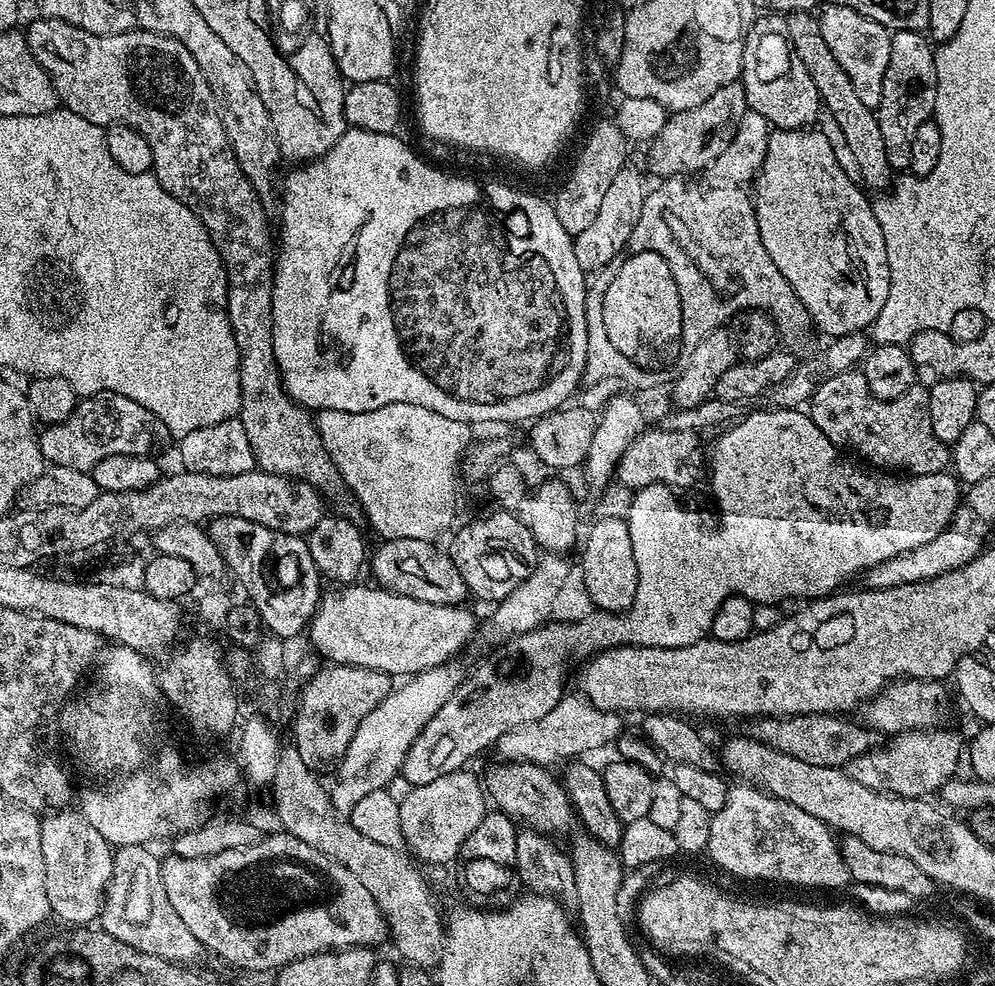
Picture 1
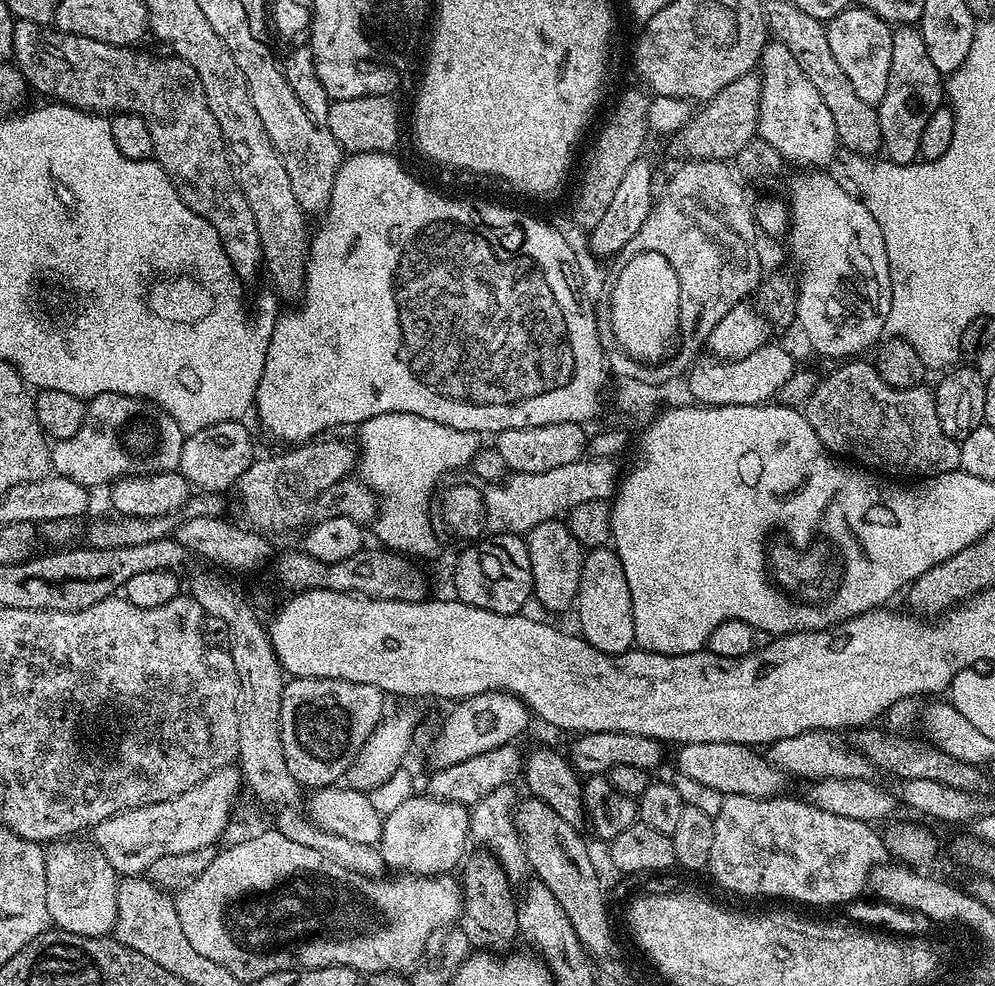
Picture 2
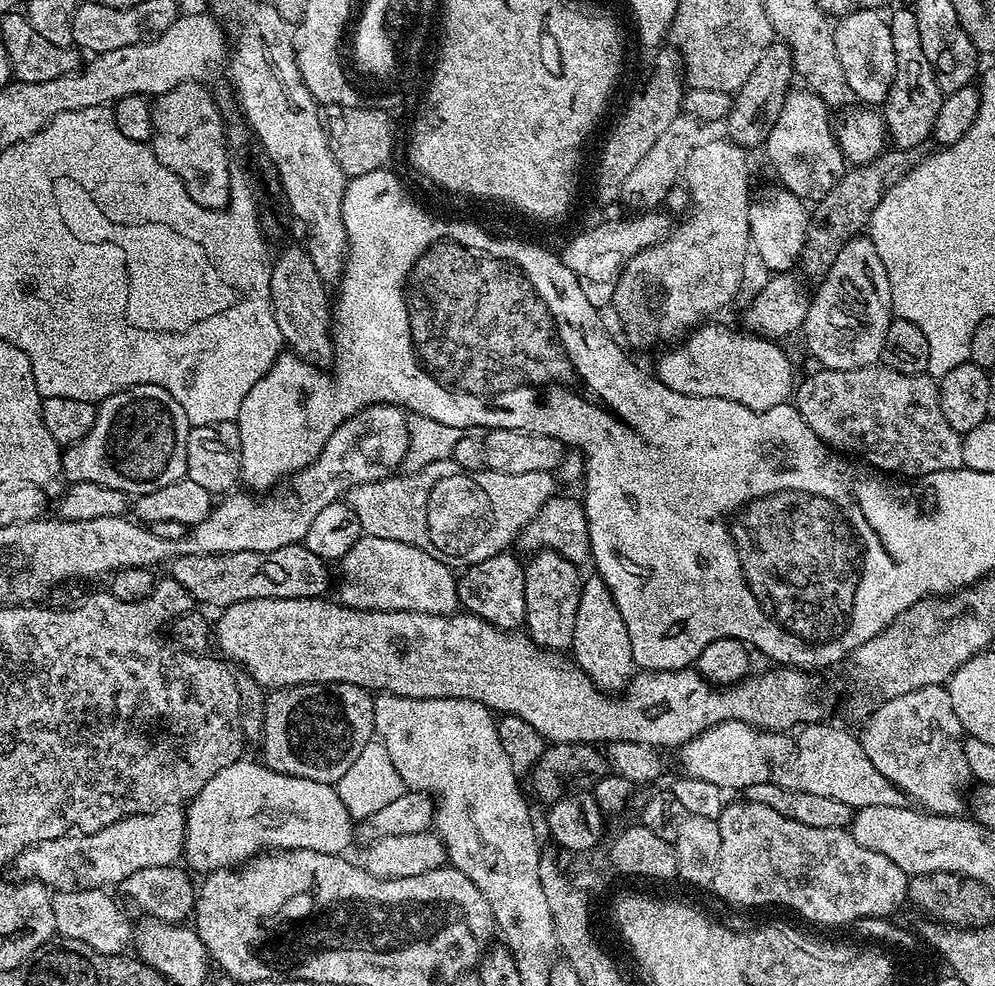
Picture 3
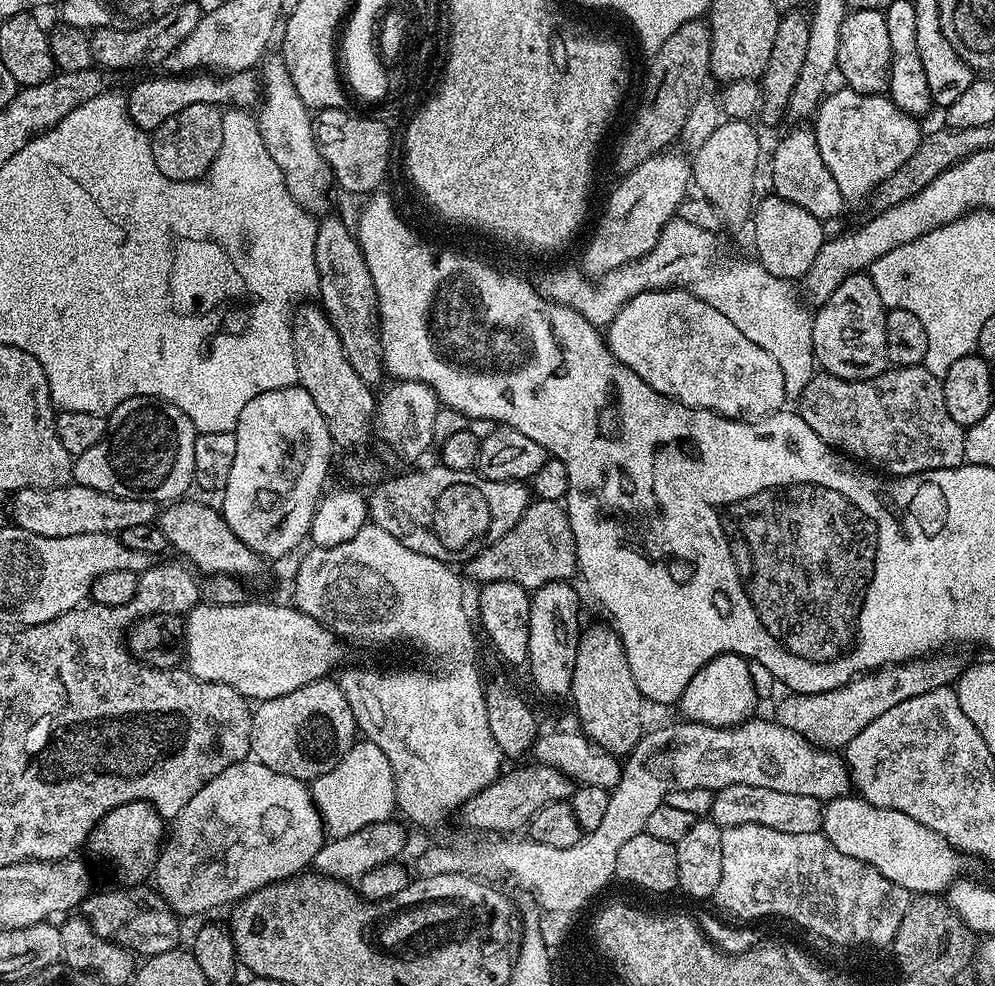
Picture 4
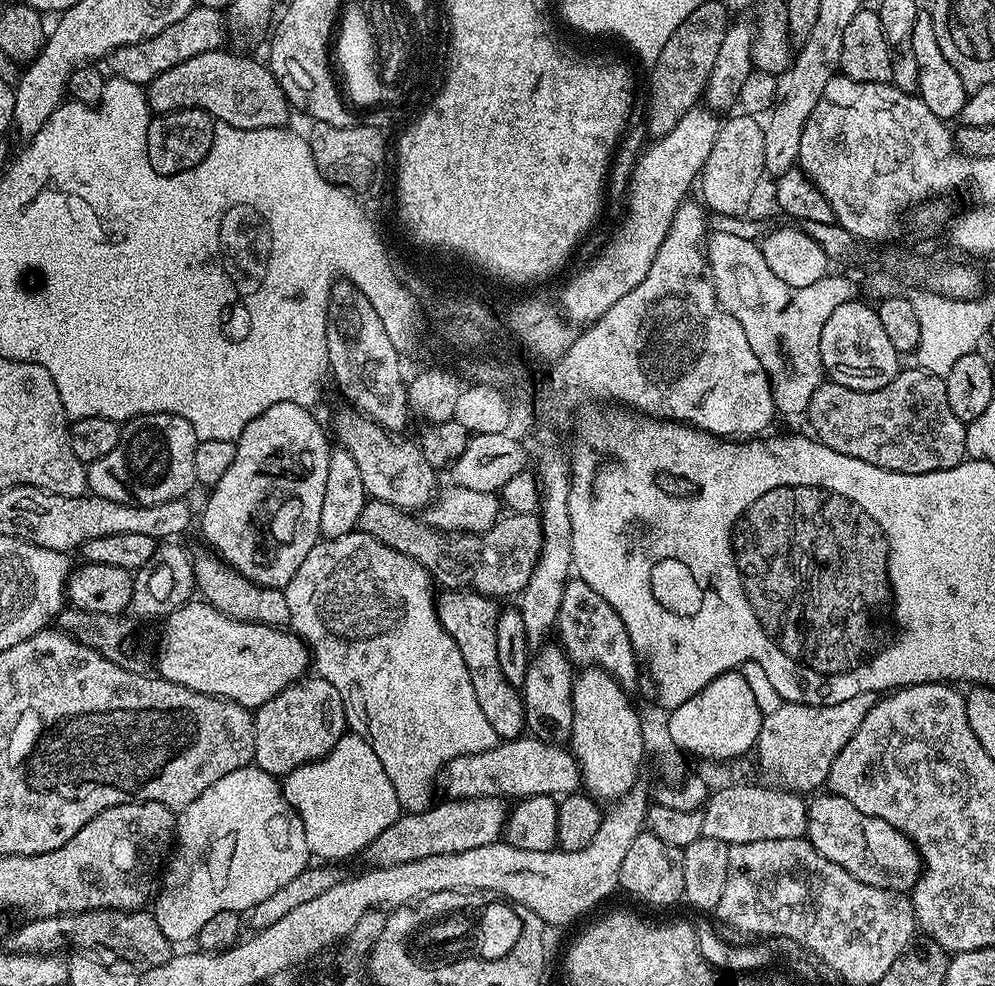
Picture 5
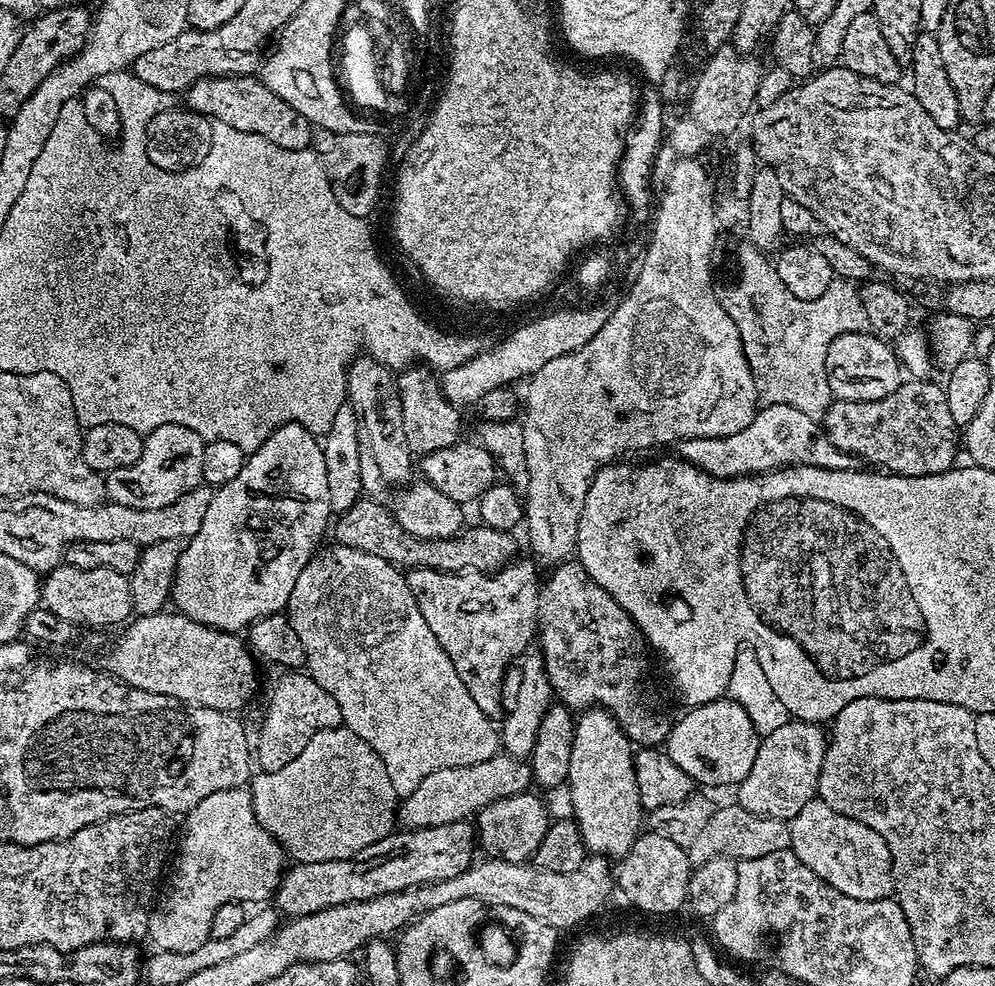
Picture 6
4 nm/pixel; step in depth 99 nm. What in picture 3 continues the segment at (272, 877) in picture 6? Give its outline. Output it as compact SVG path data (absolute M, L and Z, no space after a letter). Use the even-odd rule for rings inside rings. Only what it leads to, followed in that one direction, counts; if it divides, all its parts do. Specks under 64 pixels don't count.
M248 759L235 760L226 770L218 770L190 802L182 860L193 873L240 866L265 850L301 848L335 856L352 836L354 840L353 816L333 785L278 774Z

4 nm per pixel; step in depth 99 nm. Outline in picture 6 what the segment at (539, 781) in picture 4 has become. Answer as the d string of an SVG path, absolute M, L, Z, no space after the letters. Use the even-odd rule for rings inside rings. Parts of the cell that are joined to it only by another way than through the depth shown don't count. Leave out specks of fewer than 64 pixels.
M468 820L393 830L352 857L339 858L338 861L293 863L280 878L274 904L285 917L295 918L330 906L404 892L407 888L418 888L422 884L433 884L462 874L473 863L472 851L477 851L477 848L476 829Z

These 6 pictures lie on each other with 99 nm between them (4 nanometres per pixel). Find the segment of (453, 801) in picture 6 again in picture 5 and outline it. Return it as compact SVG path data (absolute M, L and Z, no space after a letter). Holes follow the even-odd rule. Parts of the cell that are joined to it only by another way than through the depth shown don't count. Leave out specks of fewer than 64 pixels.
M521 736L497 743L488 751L459 756L447 761L440 774L440 786L449 799L501 797L519 800L527 796L565 796L577 793L581 784L580 767L571 751L533 736Z

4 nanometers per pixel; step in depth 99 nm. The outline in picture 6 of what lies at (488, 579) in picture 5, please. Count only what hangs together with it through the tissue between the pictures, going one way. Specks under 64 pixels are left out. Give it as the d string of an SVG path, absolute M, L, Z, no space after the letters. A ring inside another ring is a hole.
M364 496L357 500L350 510L341 513L335 519L332 535L335 536L333 537L335 543L373 554L404 570L428 568L460 573L470 569L493 573L507 566L517 557L518 544L511 531L498 531L483 524L476 524L476 527L469 528L463 529L451 538L422 540L406 532L387 505Z

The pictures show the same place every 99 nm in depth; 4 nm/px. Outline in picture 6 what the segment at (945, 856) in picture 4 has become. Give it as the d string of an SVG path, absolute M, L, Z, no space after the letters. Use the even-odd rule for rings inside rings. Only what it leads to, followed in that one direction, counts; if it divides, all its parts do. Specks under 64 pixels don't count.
M819 798L806 802L799 814L790 821L792 829L792 847L790 851L800 859L802 866L810 866L818 878L822 878L834 890L846 894L850 898L863 900L886 900L893 895L894 881L892 879L892 855L882 838L870 826L858 822L854 818L846 818L846 814L838 814L826 802Z

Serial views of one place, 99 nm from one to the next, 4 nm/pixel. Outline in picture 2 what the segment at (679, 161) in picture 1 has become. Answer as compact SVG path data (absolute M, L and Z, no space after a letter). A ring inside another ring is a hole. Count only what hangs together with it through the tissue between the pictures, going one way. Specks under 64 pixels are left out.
M755 71L734 78L730 86L725 86L714 94L714 98L695 113L686 126L682 126L672 137L672 148L678 155L688 160L735 161L736 156L746 146L746 142L757 139L760 126L760 95L764 85Z

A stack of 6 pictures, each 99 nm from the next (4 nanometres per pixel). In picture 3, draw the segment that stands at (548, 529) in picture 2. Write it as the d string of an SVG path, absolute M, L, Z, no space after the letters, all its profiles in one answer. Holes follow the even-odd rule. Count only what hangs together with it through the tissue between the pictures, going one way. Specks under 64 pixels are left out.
M537 551L532 561L527 561L524 569L526 586L526 614L524 624L527 635L540 648L563 653L571 649L574 642L574 618L578 615L578 602L582 594L581 569L554 551Z

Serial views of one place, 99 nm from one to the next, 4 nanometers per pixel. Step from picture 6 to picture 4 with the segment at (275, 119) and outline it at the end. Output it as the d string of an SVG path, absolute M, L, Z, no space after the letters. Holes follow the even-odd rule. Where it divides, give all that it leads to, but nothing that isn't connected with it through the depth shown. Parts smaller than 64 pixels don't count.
M201 70L191 74L163 74L164 76L148 76L140 80L129 92L126 92L128 113L143 132L149 134L156 131L166 118L174 118L186 106L195 104L214 104L225 109L242 108L252 110L262 100L262 80L255 71L229 72L227 74L213 74L207 70Z

